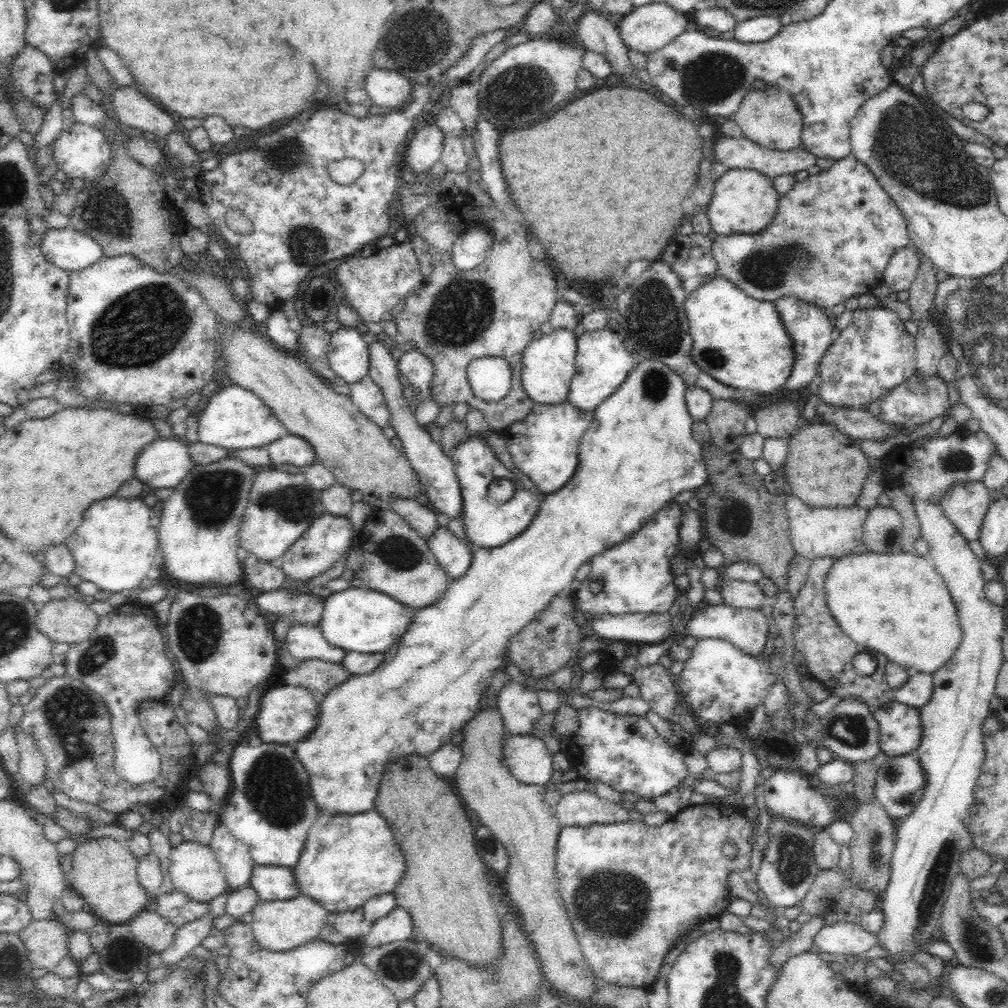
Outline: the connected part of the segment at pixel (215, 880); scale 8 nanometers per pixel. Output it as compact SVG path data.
M182 841L171 848L169 854L169 875L174 891L185 894L188 898L198 902L210 902L219 894L226 894L228 883L221 869L220 863L209 845L196 841Z

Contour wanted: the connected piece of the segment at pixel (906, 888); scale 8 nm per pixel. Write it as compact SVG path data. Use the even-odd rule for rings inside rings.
M910 497L912 505L914 506L916 515L918 517L921 537L926 540L928 543L929 551L924 555L928 562L931 562L936 569L936 572L944 579L944 582L947 584L948 590L950 592L952 601L955 605L956 615L958 616L958 623L960 623L960 629L962 629L962 640L956 648L956 652L950 656L950 660L946 664L940 666L933 675L933 690L932 696L930 696L928 702L924 706L920 706L918 711L920 711L920 725L922 725L922 741L920 742L920 747L918 750L918 760L920 761L920 767L924 771L924 776L926 776L926 782L924 782L924 794L920 798L920 802L914 806L914 810L908 814L908 816L901 818L899 821L896 821L895 826L895 844L894 850L892 852L892 858L890 858L890 880L888 880L888 886L884 888L884 894L882 894L882 902L879 910L882 912L882 924L880 925L880 930L876 932L878 937L878 947L881 950L885 950L885 956L882 959L885 959L889 963L898 964L898 962L909 962L914 961L914 956L918 952L923 952L922 948L925 944L935 942L938 938L938 928L939 920L945 905L945 902L948 898L949 888L952 884L952 881L955 879L955 876L960 874L960 859L962 855L973 846L973 836L969 831L968 823L969 816L971 813L971 806L974 804L974 795L973 790L975 787L975 782L979 779L981 773L981 766L985 761L986 746L984 740L986 740L985 735L983 734L982 725L984 720L990 717L993 714L990 711L990 700L995 696L995 686L997 681L997 676L1000 672L1003 657L1002 657L1002 639L1003 632L1005 631L1005 622L1004 622L1004 613L1003 607L987 600L985 590L984 590L984 578L982 577L982 572L980 571L980 565L982 560L979 559L972 553L972 550L968 547L968 542L964 539L964 536L960 532L956 531L956 528L946 519L944 512L939 504L932 505L930 502L916 499L916 497Z

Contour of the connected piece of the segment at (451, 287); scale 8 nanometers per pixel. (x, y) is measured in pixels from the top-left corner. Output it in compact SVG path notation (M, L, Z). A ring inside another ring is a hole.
M439 192L439 201L422 210L413 220L412 230L428 242L429 252L434 269L427 281L412 291L406 298L404 309L397 315L395 324L400 332L398 342L409 342L420 353L426 355L432 365L434 374L430 380L430 395L440 409L456 403L467 403L470 409L482 411L486 417L488 428L501 432L516 421L523 421L534 408L534 402L524 390L521 383L521 368L524 349L534 338L534 332L549 320L550 313L558 301L554 288L554 270L548 260L534 260L528 250L528 236L520 222L508 222L493 205L481 206L474 212L475 202L468 194L462 192ZM486 225L492 233L492 248L485 260L474 269L458 270L453 264L453 244L459 234L468 227ZM502 357L508 361L511 368L511 386L504 398L499 401L483 401L472 395L467 379L468 365L477 358Z

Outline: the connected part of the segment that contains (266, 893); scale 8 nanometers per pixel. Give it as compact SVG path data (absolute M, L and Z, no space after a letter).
M254 863L248 885L260 901L280 901L301 894L291 867Z

